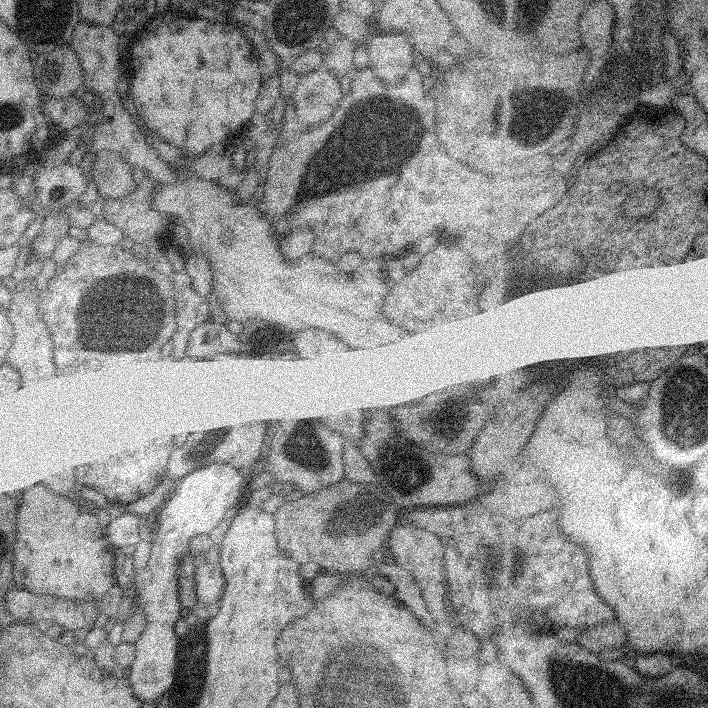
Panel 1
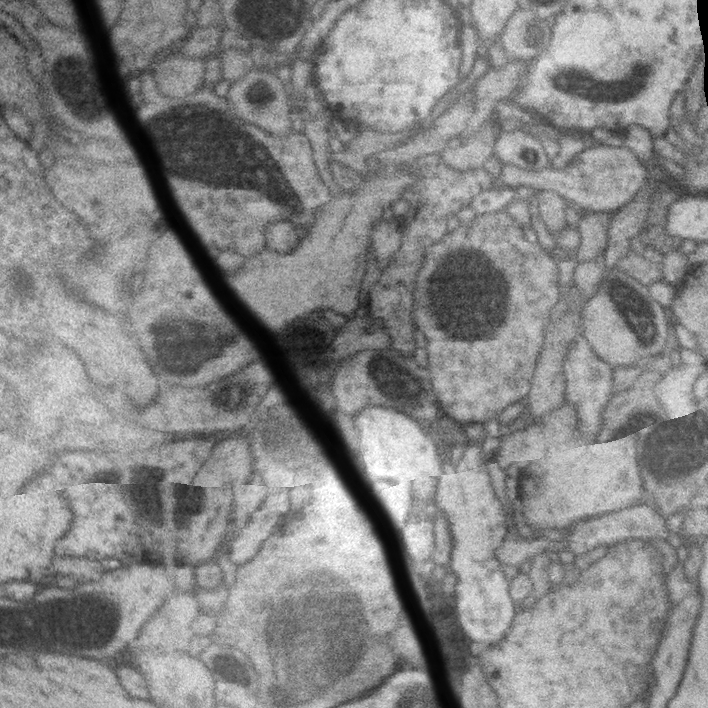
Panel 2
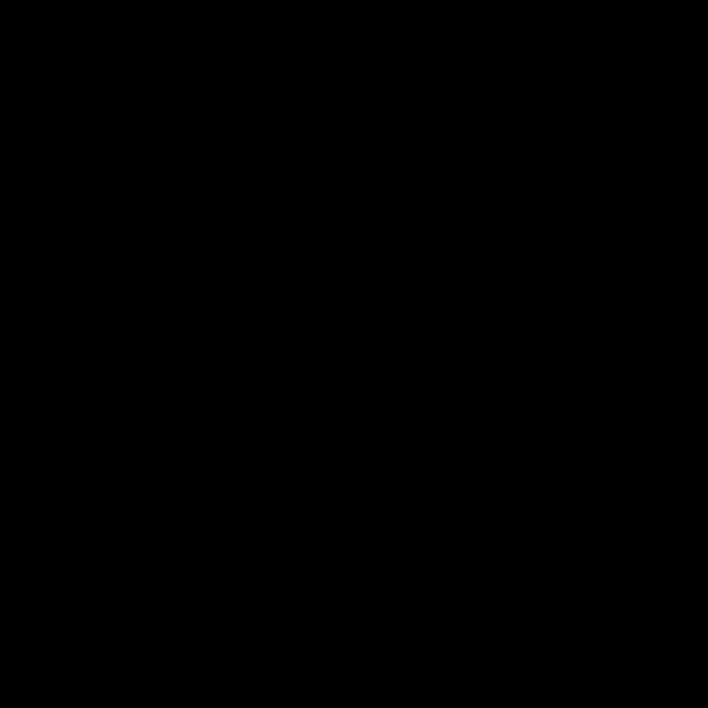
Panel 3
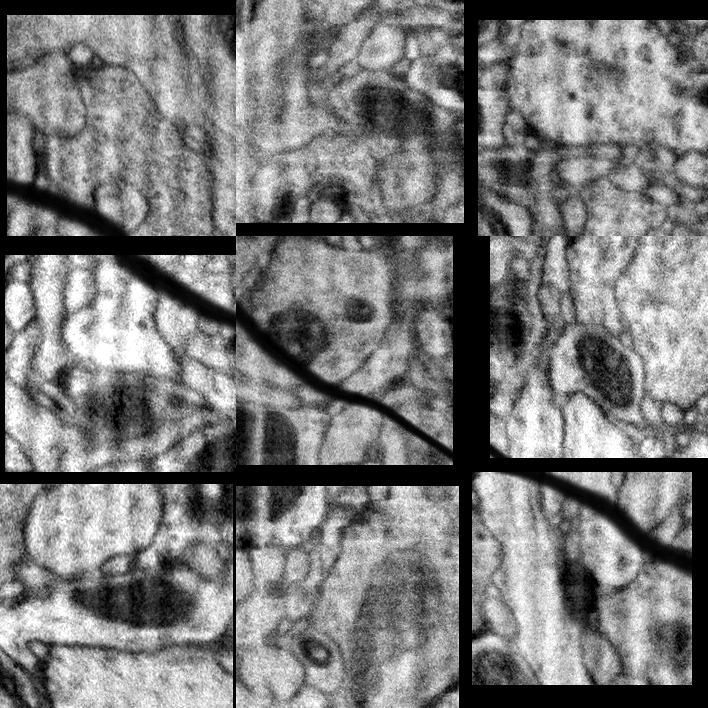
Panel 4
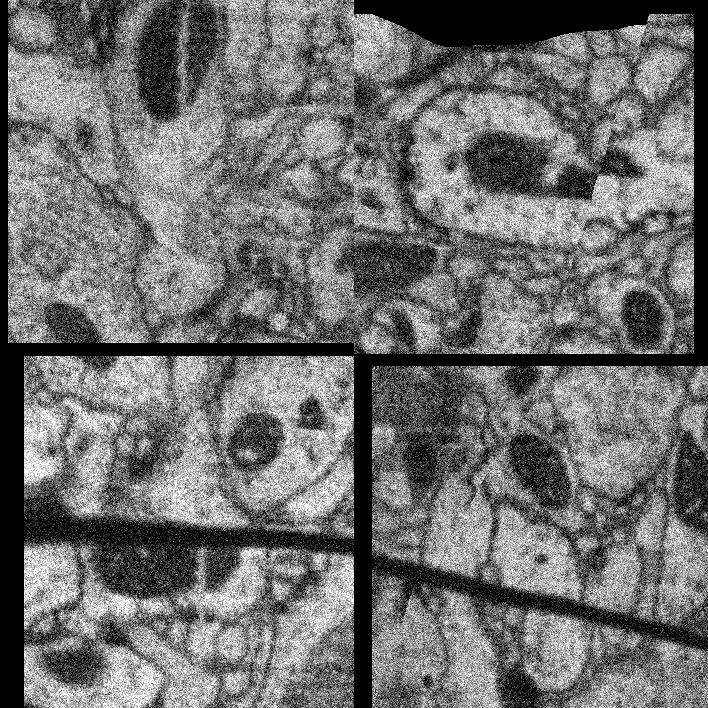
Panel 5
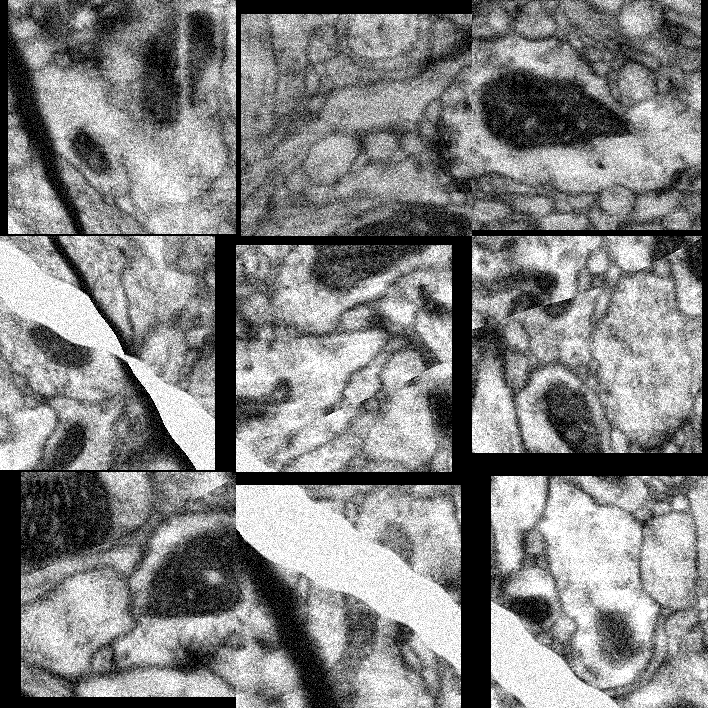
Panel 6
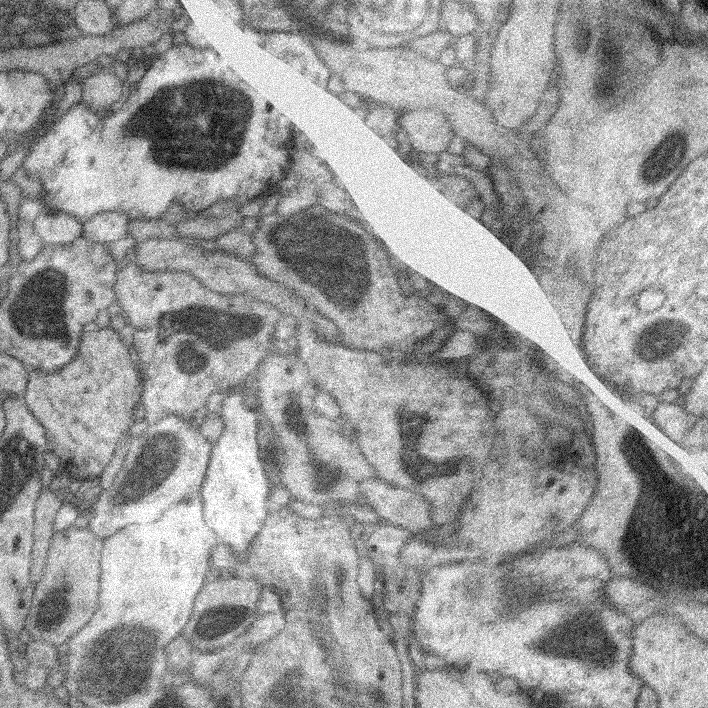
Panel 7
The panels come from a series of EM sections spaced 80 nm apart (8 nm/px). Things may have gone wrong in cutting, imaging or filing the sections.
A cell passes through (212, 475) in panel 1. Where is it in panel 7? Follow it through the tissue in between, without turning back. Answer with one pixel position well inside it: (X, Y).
(150, 571)

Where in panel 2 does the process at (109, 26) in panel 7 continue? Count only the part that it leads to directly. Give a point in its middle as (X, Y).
(491, 8)

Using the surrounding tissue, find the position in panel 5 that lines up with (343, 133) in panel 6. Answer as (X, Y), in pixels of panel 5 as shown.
(338, 123)

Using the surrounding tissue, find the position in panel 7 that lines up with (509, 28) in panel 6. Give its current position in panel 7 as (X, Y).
(249, 21)

